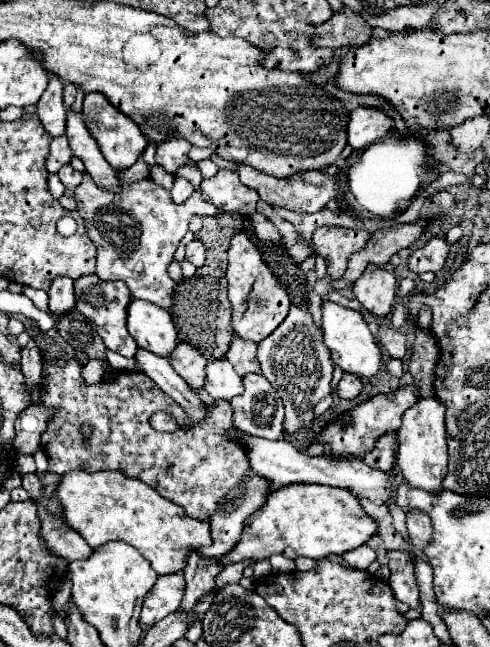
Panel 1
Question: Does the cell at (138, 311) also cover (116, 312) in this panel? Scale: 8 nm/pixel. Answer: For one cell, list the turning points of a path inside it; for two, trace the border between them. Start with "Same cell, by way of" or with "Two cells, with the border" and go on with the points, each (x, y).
Two cells, with the border (133, 298), (131, 305), (128, 305), (127, 328), (130, 332), (130, 335), (133, 337), (133, 340), (136, 341), (138, 348)

